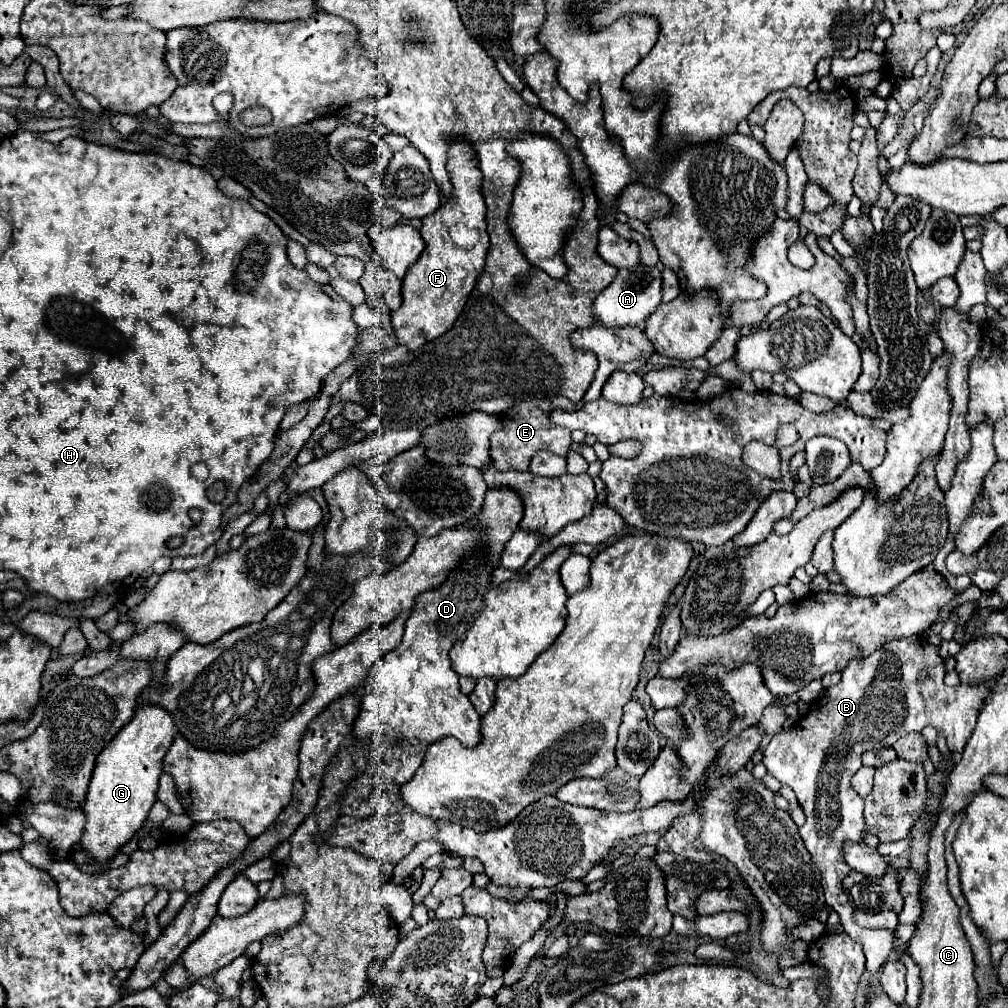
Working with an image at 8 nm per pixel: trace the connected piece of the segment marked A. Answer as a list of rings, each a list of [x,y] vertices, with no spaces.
[[[636,265],[630,269],[620,269],[618,277],[612,285],[608,285],[592,303],[594,315],[598,321],[606,327],[624,327],[624,325],[636,325],[644,327],[644,321],[650,313],[656,311],[656,307],[662,301],[662,273],[658,267],[646,267]]]

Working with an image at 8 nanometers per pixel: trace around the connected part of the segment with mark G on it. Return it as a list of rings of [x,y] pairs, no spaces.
[[[138,705],[136,717],[100,753],[86,793],[86,823],[80,837],[80,845],[90,855],[90,859],[108,863],[144,825],[148,811],[156,801],[162,759],[176,733],[178,729],[168,711],[158,705]]]

